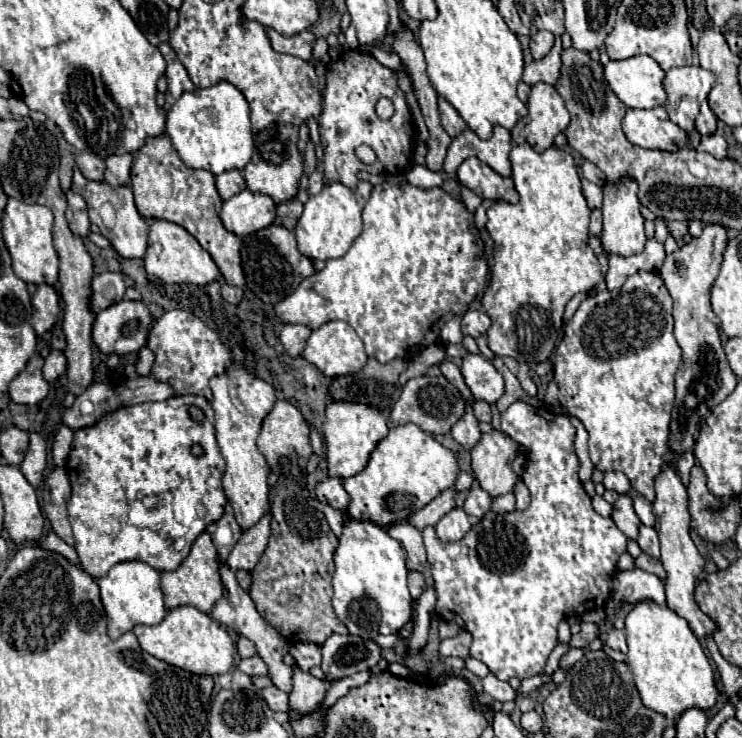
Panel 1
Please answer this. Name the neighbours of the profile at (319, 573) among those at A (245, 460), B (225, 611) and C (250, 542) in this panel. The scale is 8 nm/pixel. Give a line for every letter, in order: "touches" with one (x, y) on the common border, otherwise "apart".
A: touches (258, 437)
B: touches (266, 620)
C: touches (266, 544)

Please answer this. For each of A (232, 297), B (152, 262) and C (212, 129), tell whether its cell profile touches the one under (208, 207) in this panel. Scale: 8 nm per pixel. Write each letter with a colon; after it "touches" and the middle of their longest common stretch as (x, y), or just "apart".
A: touches (234, 285)
B: touches (196, 241)
C: touches (183, 161)

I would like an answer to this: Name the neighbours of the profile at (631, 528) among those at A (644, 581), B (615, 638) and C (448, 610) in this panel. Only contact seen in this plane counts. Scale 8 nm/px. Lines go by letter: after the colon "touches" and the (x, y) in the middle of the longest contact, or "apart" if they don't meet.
A: apart
B: apart
C: touches (619, 529)

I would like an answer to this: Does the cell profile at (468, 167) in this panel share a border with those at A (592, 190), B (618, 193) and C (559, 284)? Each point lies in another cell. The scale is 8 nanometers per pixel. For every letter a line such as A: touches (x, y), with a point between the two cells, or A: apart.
A: apart
B: apart
C: touches (516, 191)

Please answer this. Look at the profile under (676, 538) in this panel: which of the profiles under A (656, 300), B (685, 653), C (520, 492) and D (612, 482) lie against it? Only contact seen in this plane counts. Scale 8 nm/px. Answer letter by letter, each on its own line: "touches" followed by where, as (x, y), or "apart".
A: touches (654, 479)
B: touches (684, 619)
C: apart
D: apart

